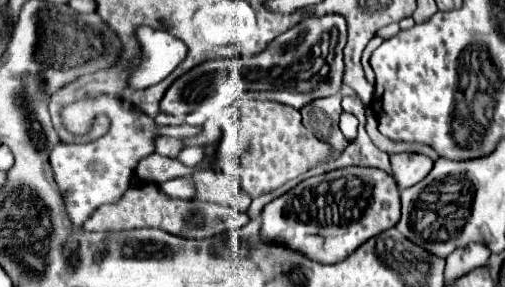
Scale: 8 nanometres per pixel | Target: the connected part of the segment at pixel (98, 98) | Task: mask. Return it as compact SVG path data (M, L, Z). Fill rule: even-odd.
M95 95L79 103L93 105L93 111L103 111L111 119L111 129L97 141L85 145L57 143L55 149L51 151L51 167L73 225L83 225L99 205L115 203L119 201L119 197L123 197L123 193L129 189L129 179L135 173L137 163L155 151L157 137L191 139L201 133L201 127L191 125L177 125L177 127L157 125L153 117L143 113L139 107L135 109L135 105L115 95Z

